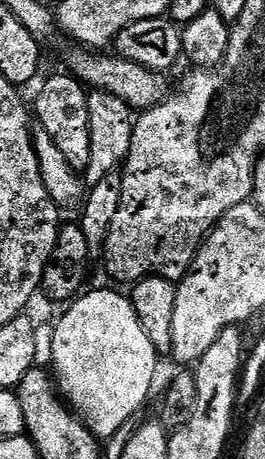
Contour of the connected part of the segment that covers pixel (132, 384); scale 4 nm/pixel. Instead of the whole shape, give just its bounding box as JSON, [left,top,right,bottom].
[51,292,161,438]

